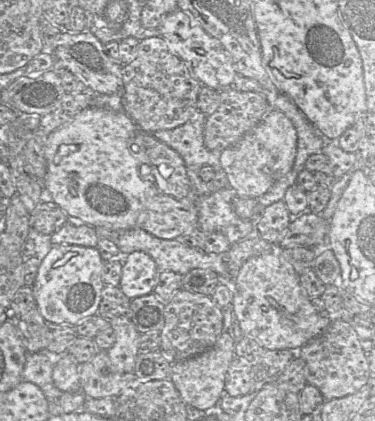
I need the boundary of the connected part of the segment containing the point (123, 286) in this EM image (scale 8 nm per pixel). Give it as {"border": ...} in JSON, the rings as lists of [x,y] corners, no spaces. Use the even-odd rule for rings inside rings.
{"border":[[[142,251],[122,255],[123,266],[119,287],[129,299],[153,292],[158,282],[158,269],[155,261]]]}

